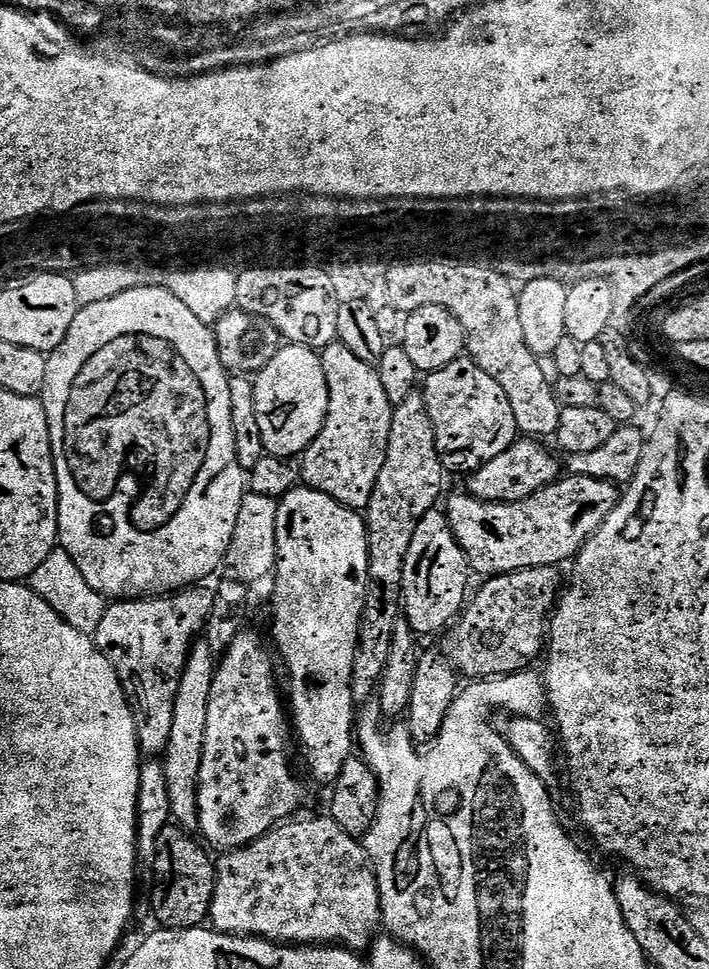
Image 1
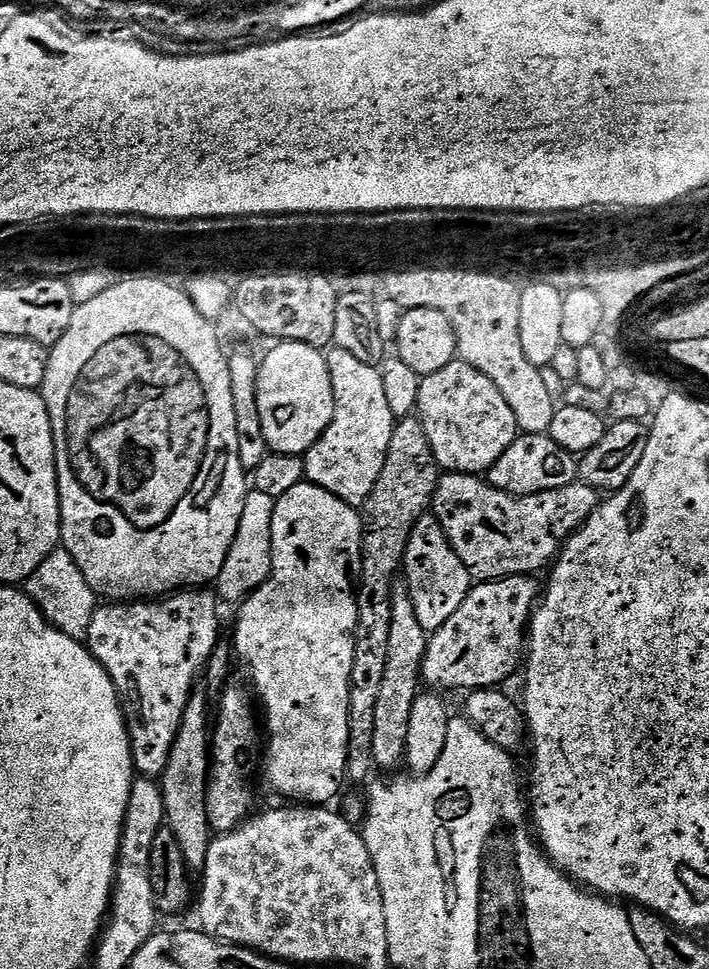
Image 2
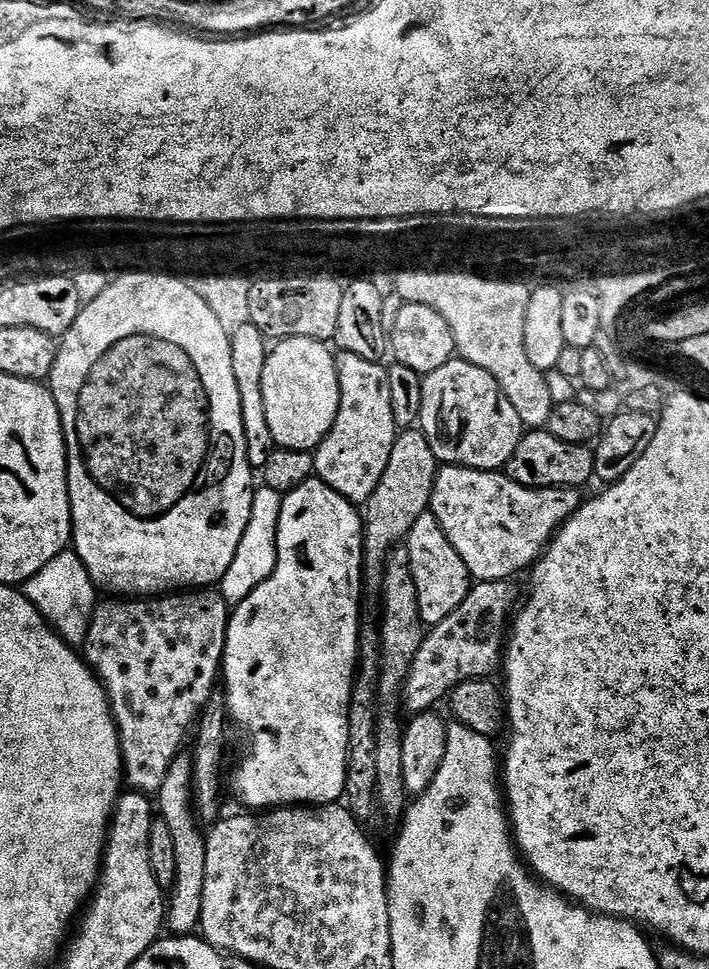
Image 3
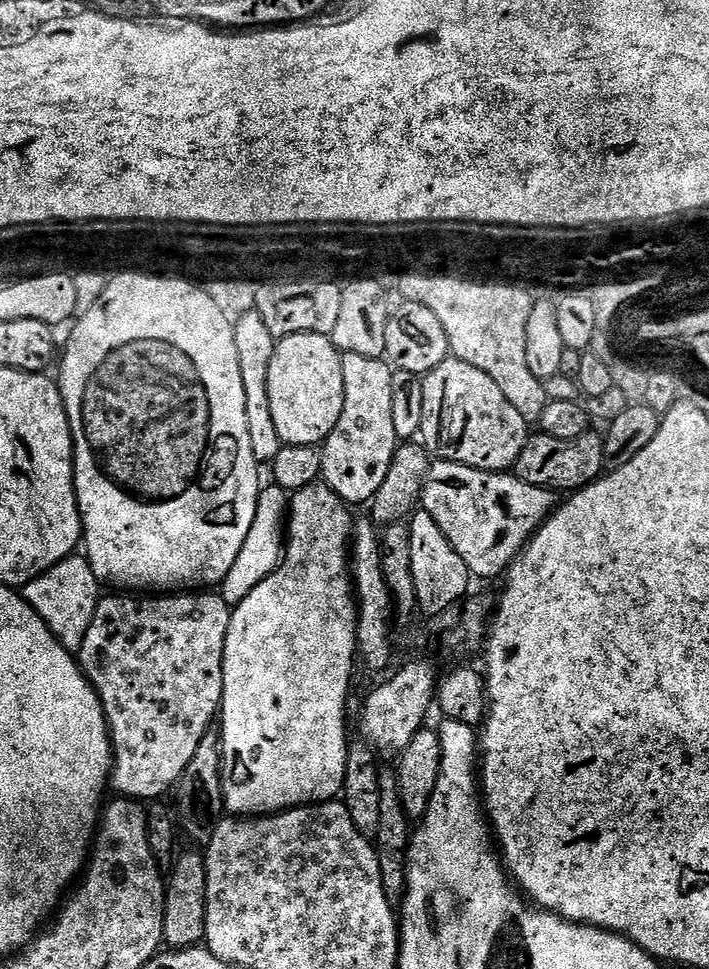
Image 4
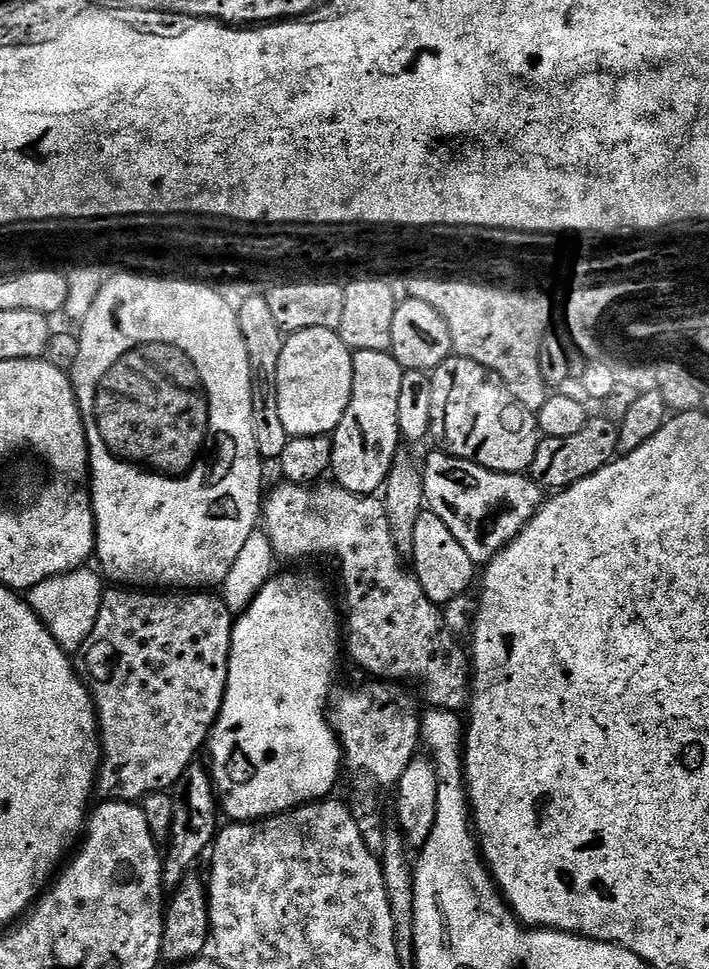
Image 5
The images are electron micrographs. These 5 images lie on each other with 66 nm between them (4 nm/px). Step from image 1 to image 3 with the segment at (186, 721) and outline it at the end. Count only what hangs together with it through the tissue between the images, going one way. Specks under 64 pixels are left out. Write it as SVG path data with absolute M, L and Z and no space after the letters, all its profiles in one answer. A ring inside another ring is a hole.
M181 752L170 764L169 773L156 793L159 817L166 822L174 843L175 882L166 904L166 926L173 935L191 935L200 924L202 891L206 878L207 837L199 824L193 807L193 755Z

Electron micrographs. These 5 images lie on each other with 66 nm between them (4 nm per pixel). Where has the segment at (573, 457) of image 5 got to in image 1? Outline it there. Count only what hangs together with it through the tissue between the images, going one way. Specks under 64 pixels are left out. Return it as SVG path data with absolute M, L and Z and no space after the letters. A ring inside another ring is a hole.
M517 438L510 447L502 450L502 454L498 454L498 458L486 462L486 466L482 466L477 472L467 477L468 495L482 502L513 504L530 498L538 490L561 479L560 460L544 444L547 443L536 438Z

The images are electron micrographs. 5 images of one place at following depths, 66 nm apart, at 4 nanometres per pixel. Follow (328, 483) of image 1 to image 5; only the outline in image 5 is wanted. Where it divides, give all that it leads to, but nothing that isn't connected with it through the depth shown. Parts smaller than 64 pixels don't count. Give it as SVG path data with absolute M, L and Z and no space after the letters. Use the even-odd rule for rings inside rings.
M362 350L352 352L352 389L350 400L346 406L346 414L342 414L342 422L336 431L331 433L332 463L330 476L340 487L350 490L359 496L371 496L379 493L387 482L391 464L397 452L402 448L402 437L398 426L398 390L402 390L402 378L405 371L389 351Z

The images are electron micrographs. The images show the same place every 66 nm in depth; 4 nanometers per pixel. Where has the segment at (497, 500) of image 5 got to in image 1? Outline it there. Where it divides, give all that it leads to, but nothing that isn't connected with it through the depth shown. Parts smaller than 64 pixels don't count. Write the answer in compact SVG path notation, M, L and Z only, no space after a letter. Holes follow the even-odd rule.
M568 474L538 490L530 498L513 504L482 502L468 495L467 491L460 490L457 496L447 497L449 500L446 515L454 538L460 543L460 549L468 560L469 569L475 575L477 572L480 578L491 578L538 566L560 566L563 565L563 560L571 561L578 555L584 543L600 529L602 522L606 522L621 495L621 489L609 480Z

